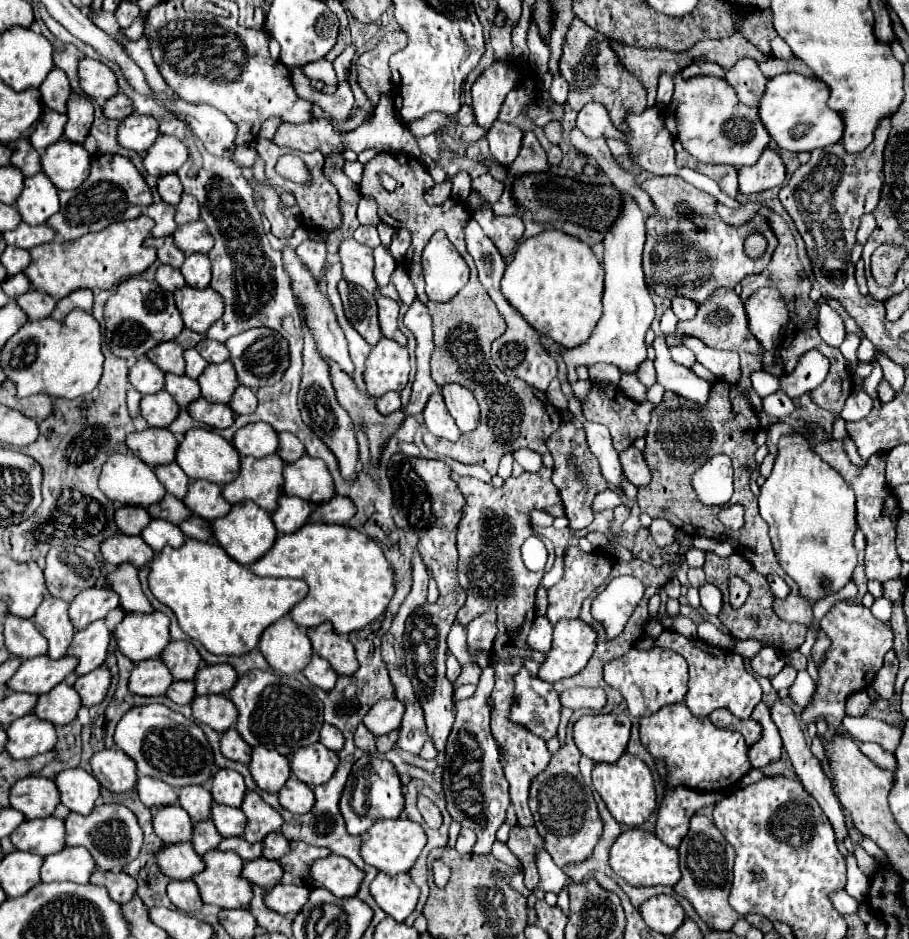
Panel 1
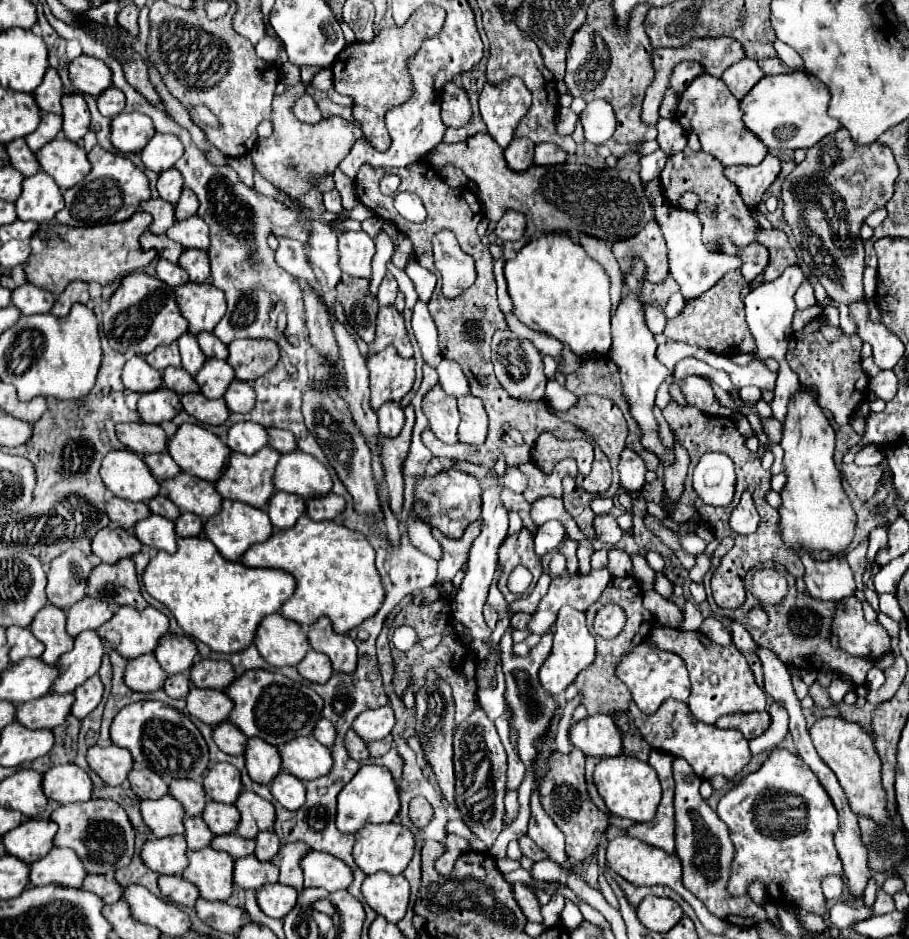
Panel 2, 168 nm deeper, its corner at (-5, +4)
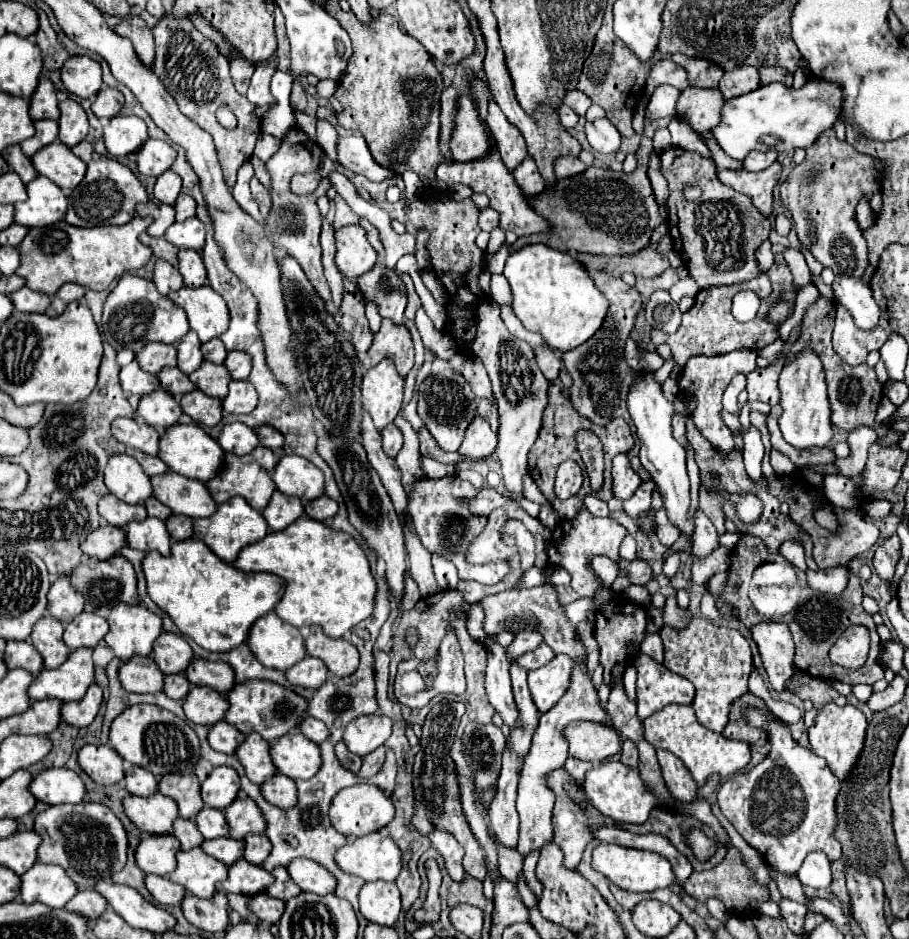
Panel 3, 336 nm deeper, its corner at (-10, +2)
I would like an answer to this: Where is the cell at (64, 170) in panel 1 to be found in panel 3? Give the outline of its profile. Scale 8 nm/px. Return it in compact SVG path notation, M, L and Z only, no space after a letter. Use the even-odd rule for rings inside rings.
M54 141L34 153L30 161L40 175L48 177L60 189L74 189L86 175L86 163L60 141Z

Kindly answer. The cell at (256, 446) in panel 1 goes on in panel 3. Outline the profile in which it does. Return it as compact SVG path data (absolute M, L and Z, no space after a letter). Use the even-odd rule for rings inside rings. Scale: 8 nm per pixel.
M228 423L224 425L218 445L224 451L236 453L236 455L248 455L258 445L258 435L244 423Z

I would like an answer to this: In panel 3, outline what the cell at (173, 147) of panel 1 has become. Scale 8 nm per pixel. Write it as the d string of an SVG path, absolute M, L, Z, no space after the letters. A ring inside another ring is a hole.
M146 139L146 143L136 153L136 165L142 175L158 177L168 171L174 163L176 151L160 139Z

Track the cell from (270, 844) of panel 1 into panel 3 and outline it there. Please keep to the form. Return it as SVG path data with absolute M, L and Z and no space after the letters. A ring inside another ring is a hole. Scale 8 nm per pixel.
M246 835L244 837L246 849L244 849L244 859L254 863L254 865L262 865L262 861L270 855L270 841L266 835Z

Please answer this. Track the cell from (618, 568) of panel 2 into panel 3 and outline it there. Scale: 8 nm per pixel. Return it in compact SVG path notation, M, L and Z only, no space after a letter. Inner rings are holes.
M636 559L632 563L626 563L622 561L620 567L624 567L628 571L628 577L632 583L638 583L638 585L644 585L652 579L652 569L648 565L648 561L642 561L642 559Z

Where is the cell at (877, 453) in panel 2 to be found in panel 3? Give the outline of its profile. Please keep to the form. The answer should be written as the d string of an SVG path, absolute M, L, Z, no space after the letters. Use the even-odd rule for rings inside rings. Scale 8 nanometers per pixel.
M768 417L768 429L772 435L772 447L778 449L780 453L788 455L792 459L792 463L796 467L804 467L804 465L824 465L824 463L834 463L836 455L832 449L794 449L792 445L788 445L786 441L782 441L782 433L778 429L778 423L774 419Z

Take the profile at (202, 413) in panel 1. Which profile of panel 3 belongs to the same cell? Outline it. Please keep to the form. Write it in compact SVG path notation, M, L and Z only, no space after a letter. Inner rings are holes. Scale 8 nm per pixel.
M194 389L194 391L186 393L180 399L180 405L182 405L182 411L186 415L190 415L198 425L214 427L222 419L222 405L220 405L220 401L214 399L214 397L208 397L200 389Z

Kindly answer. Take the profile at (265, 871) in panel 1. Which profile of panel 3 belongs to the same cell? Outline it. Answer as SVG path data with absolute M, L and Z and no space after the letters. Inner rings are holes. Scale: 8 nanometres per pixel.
M238 859L234 865L228 867L228 877L218 885L218 891L224 893L242 893L242 895L256 895L264 893L274 883L274 877L258 865L248 863L246 859Z

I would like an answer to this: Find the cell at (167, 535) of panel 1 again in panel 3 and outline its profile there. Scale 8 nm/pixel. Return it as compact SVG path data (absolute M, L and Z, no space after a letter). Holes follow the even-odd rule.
M148 517L144 521L130 521L126 525L126 545L140 551L158 551L160 555L170 555L170 533L164 521Z

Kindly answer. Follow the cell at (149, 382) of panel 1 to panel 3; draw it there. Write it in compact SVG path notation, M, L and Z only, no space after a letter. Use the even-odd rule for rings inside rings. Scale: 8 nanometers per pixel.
M136 361L120 369L120 385L126 393L134 393L134 395L146 395L160 387L158 377L142 371Z

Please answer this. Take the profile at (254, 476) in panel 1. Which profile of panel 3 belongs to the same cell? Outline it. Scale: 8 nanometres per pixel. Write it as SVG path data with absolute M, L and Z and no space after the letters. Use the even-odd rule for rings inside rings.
M258 445L252 453L248 453L244 457L238 457L234 453L226 453L218 475L214 479L210 479L206 483L206 487L208 487L208 491L210 491L210 495L212 495L212 499L216 503L224 503L224 501L230 501L234 495L240 495L256 511L262 511L268 505L272 493L276 491L276 485L272 481L272 471L274 471L278 461L280 461L280 455L270 451L270 449L266 449L266 447L262 447L262 445Z

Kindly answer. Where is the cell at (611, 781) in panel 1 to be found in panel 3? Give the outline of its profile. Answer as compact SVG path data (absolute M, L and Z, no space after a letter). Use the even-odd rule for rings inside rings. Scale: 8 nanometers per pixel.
M604 761L600 765L594 765L586 779L582 781L582 789L588 797L588 801L606 817L614 819L616 823L644 823L650 815L650 811L658 805L658 799L644 787L638 769L626 767L620 761Z

